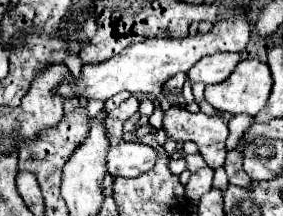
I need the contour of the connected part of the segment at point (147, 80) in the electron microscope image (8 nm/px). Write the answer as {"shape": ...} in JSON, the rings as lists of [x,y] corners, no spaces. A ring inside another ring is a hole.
{"shape":[[[228,19],[228,21],[214,23],[212,31],[206,35],[194,35],[184,39],[148,39],[144,43],[134,43],[126,47],[124,51],[120,51],[108,61],[82,65],[80,77],[72,77],[72,81],[62,81],[56,87],[56,93],[64,101],[80,99],[80,97],[84,97],[86,101],[90,99],[106,101],[120,91],[130,91],[130,93],[142,91],[142,93],[158,95],[162,85],[170,77],[174,77],[180,71],[186,73],[204,55],[212,55],[216,51],[242,51],[248,39],[250,39],[250,27],[246,19]]]}

